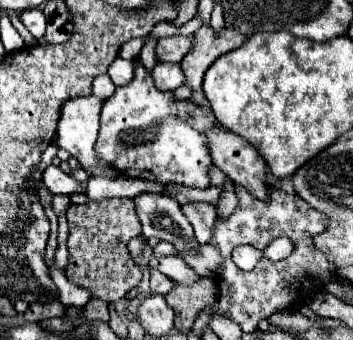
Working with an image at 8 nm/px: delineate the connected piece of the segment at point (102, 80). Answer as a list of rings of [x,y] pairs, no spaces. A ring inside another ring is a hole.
[[[99,75],[99,77],[95,79],[95,83],[93,83],[93,93],[95,93],[97,97],[107,99],[107,97],[113,95],[113,91],[115,91],[115,85],[113,85],[113,81],[109,79],[109,75]]]

